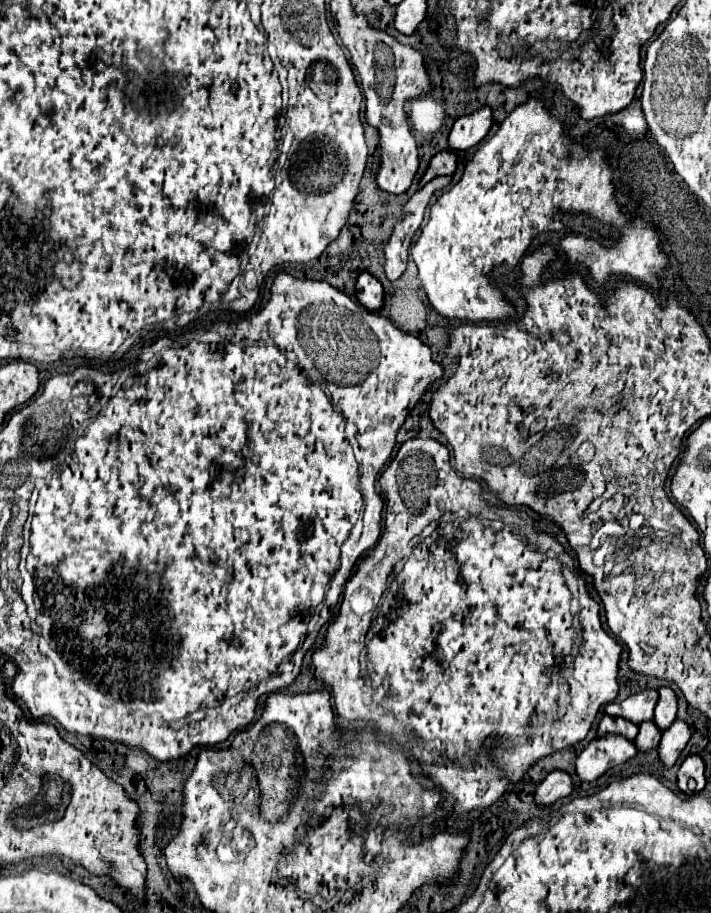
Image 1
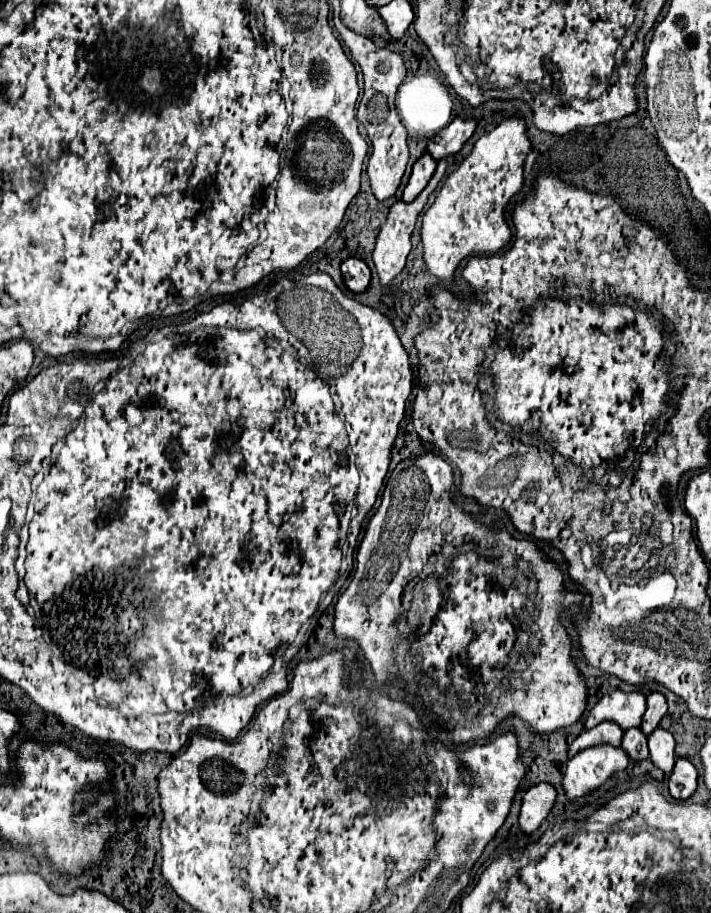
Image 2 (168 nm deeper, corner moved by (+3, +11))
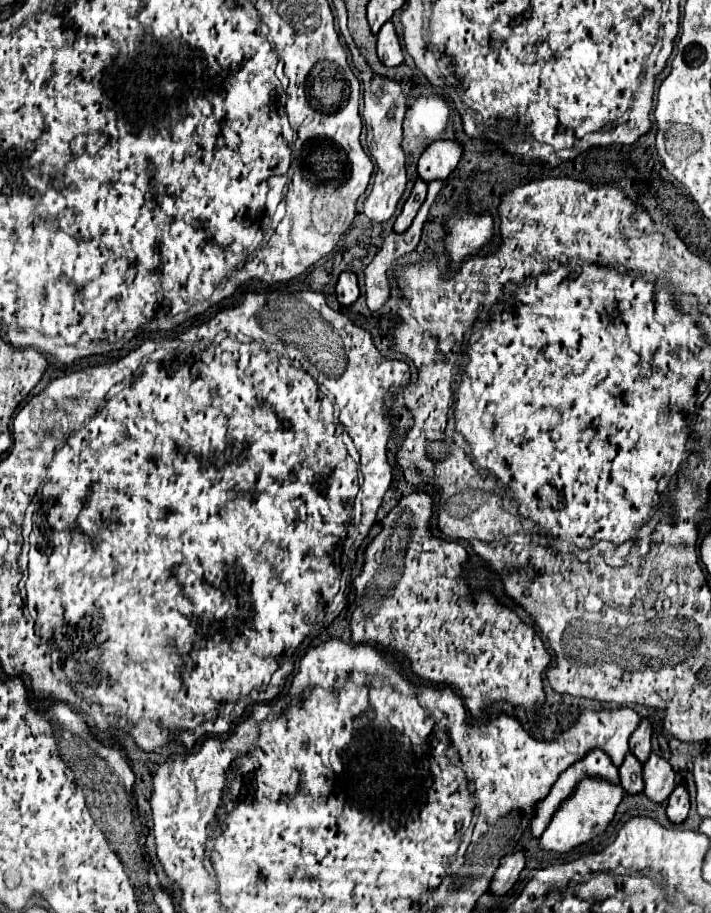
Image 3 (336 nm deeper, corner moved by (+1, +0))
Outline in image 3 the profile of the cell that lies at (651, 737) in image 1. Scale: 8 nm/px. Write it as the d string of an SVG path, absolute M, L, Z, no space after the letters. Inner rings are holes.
M626 754L622 766L620 766L620 784L626 792L636 794L644 790L642 782L642 764L634 758L634 754Z

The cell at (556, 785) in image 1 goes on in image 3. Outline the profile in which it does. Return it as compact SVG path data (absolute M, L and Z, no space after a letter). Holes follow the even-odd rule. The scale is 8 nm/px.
M518 848L516 852L506 854L492 878L492 884L490 884L492 892L506 894L518 880L518 874L522 872L524 862L526 862L526 848Z

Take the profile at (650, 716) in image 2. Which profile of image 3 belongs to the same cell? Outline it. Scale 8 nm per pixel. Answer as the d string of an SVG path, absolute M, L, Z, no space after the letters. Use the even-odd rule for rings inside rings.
M642 718L640 726L636 728L636 732L630 738L630 750L632 754L640 760L646 762L646 758L650 756L650 740L652 740L652 722L650 718Z

